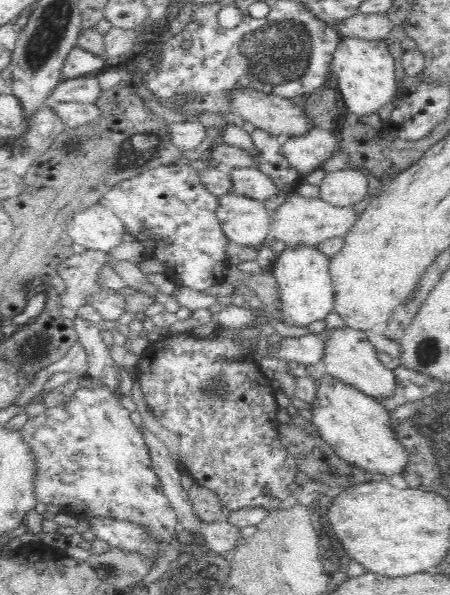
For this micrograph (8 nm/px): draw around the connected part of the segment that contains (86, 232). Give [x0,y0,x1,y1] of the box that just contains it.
[67,202,125,255]

